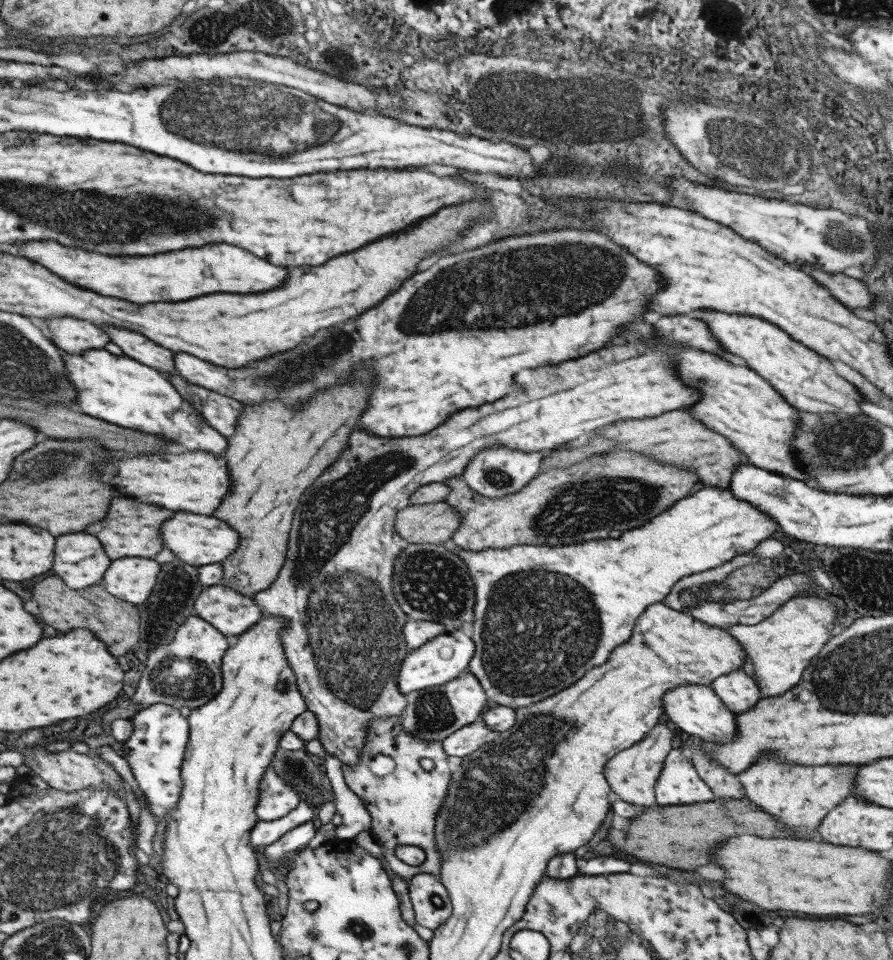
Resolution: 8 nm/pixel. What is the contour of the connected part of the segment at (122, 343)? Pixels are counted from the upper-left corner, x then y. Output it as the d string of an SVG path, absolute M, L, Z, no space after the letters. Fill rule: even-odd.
M98 326L98 328L107 333L109 340L115 346L119 346L125 357L154 368L160 373L177 373L177 370L174 369L172 351L155 344L138 332L126 328L115 326Z

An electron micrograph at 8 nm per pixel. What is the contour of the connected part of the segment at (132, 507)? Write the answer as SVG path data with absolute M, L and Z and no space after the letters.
M115 496L111 499L107 516L86 527L85 530L89 534L97 534L97 540L102 544L105 556L110 562L124 557L153 559L163 547L159 527L163 521L171 517L171 514L172 511L165 508L141 504L133 498Z

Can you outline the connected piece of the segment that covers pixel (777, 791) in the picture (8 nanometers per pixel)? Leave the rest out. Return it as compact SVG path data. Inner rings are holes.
M761 755L755 764L737 774L737 778L743 785L744 796L756 807L771 815L782 826L782 829L788 832L789 838L811 839L816 837L813 836L813 832L820 820L852 792L857 766L857 764L837 764L837 766L805 767L799 764L785 764L785 761L780 761L773 755Z

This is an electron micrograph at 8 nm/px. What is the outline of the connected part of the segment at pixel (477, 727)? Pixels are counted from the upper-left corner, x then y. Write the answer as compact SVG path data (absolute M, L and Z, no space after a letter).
M476 720L446 736L442 741L443 752L449 757L461 758L471 754L477 747L491 742L497 731L489 730L482 720Z

